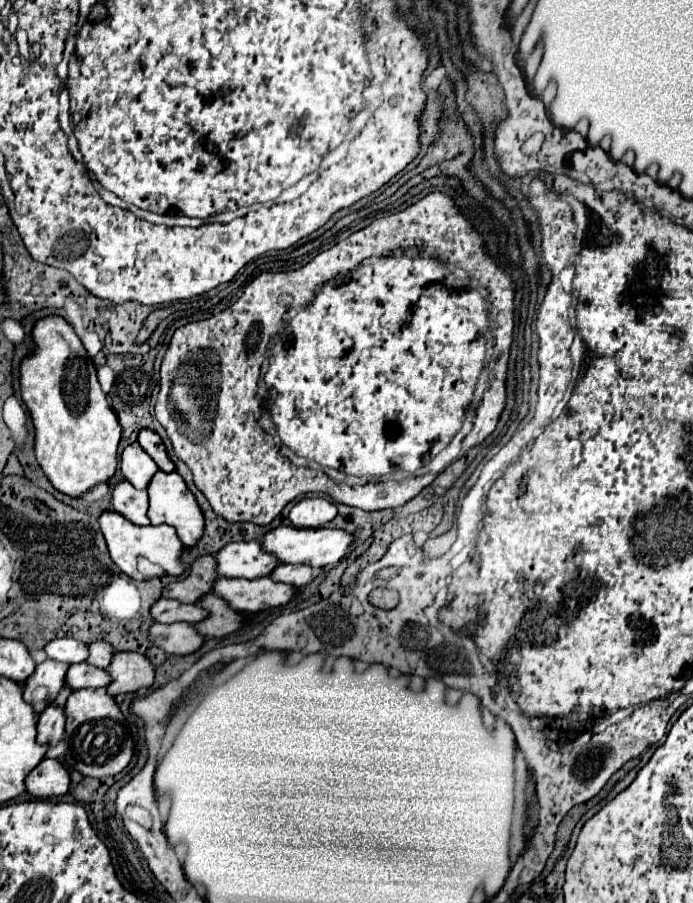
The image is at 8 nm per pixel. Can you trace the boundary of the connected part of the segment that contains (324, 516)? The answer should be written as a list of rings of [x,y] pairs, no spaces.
[[[310,497],[298,501],[290,511],[290,521],[294,527],[322,527],[336,517],[336,505],[322,499]]]

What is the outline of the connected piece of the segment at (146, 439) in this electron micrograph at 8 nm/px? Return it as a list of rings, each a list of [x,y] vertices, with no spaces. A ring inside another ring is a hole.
[[[142,429],[140,435],[138,435],[138,443],[140,443],[140,447],[156,461],[156,465],[158,465],[164,473],[172,473],[172,471],[174,471],[174,463],[172,463],[172,459],[168,457],[162,439],[160,439],[154,431]]]

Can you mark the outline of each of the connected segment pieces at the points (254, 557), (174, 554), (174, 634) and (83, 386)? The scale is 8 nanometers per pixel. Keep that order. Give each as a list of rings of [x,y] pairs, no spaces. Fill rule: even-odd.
[[[242,541],[226,545],[218,555],[218,573],[224,577],[246,577],[258,579],[268,577],[280,561],[268,553],[260,541]]]
[[[106,511],[100,517],[100,529],[102,529],[104,537],[106,537],[112,561],[122,569],[122,573],[130,575],[136,581],[144,579],[144,575],[138,571],[138,557],[146,557],[150,563],[162,567],[162,571],[168,573],[168,575],[172,575],[172,577],[180,577],[184,573],[184,569],[186,569],[184,563],[180,561],[184,545],[182,545],[182,541],[178,539],[176,531],[170,525],[138,527],[138,525],[130,523],[128,519],[124,519],[120,513]]]
[[[154,623],[150,627],[150,639],[166,653],[180,653],[180,655],[196,653],[204,643],[204,637],[190,623],[170,623],[170,625]]]
[[[46,317],[38,321],[32,331],[32,337],[36,343],[36,351],[34,355],[26,357],[20,365],[20,387],[22,399],[34,421],[36,459],[56,491],[68,497],[82,497],[98,483],[106,483],[114,477],[118,465],[120,423],[104,391],[100,389],[94,361],[86,355],[82,341],[62,317]]]

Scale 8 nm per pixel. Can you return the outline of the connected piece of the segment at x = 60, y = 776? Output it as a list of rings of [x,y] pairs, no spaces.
[[[42,759],[38,767],[26,777],[26,789],[34,797],[56,797],[68,793],[70,775],[56,759]]]

